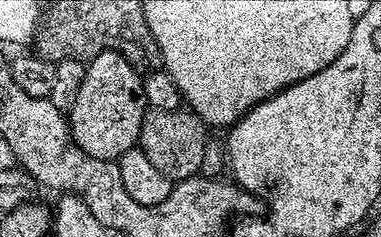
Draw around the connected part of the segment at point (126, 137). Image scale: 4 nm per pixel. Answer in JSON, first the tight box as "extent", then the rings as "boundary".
{"extent":[66,52,149,162],"boundary":[[[103,52],[87,61],[82,86],[78,86],[78,94],[74,98],[71,108],[67,109],[66,119],[74,142],[86,155],[90,158],[116,162],[128,150],[139,145],[142,122],[149,110],[141,73],[136,72],[134,66],[130,66],[130,62],[126,62],[126,58],[122,58],[122,54]]]}

